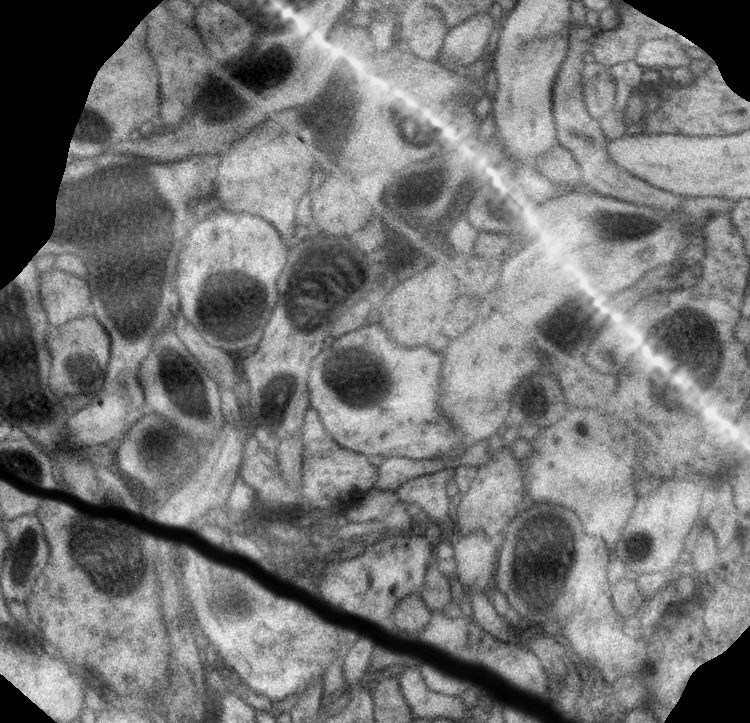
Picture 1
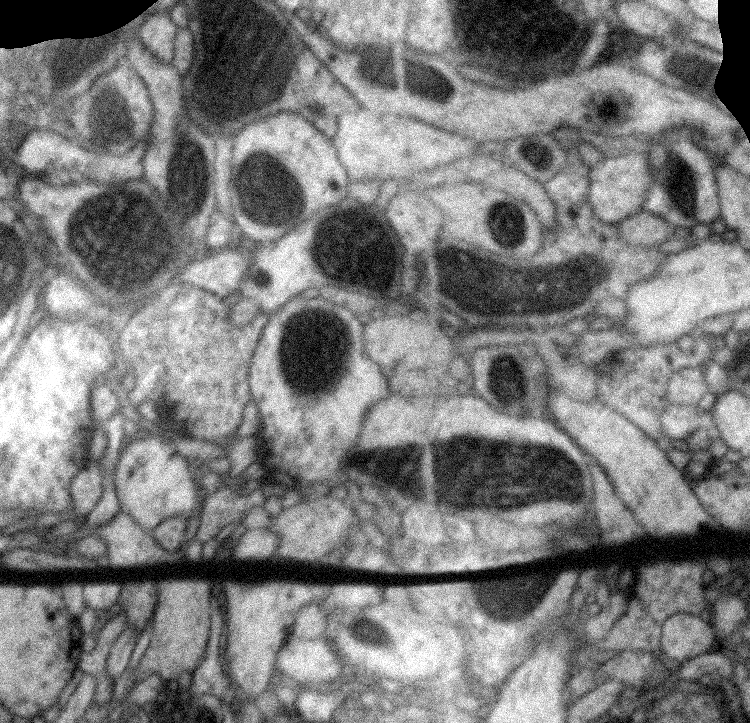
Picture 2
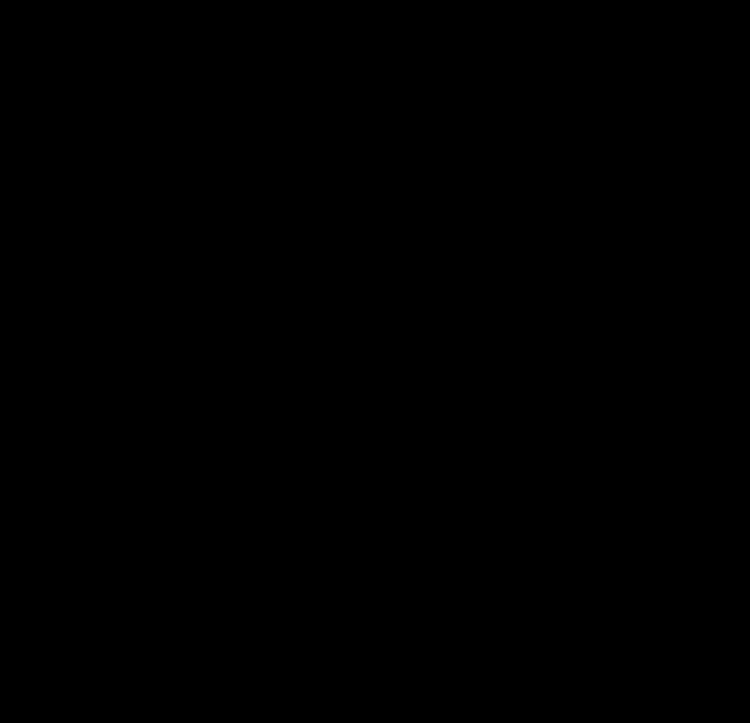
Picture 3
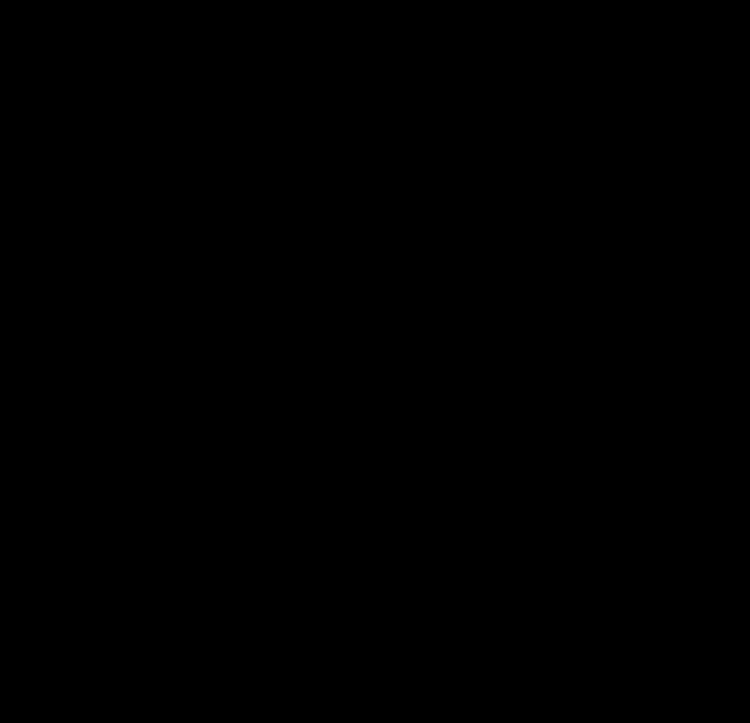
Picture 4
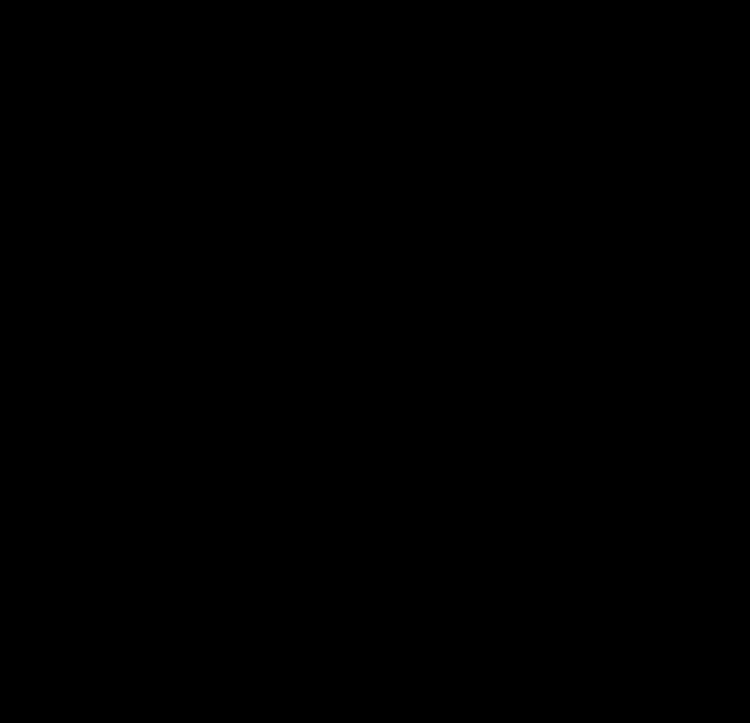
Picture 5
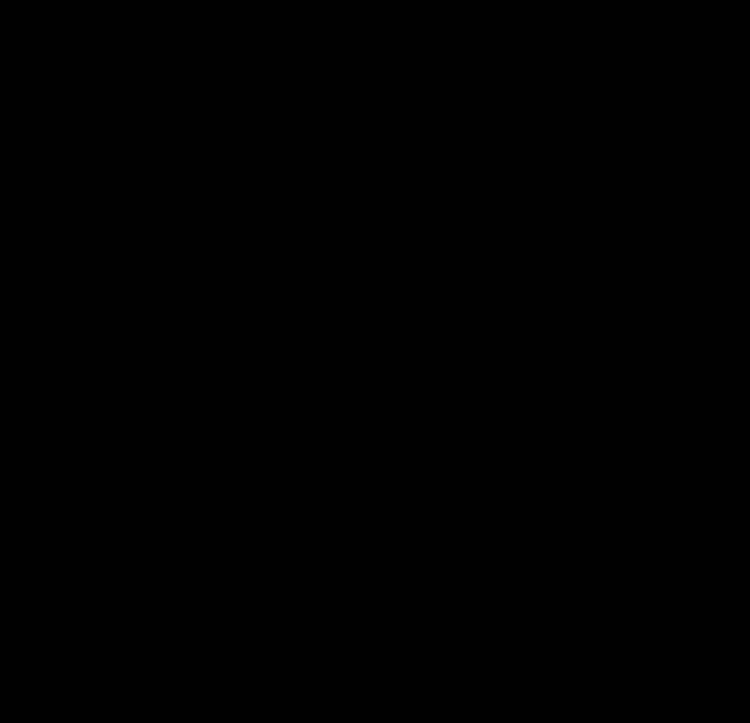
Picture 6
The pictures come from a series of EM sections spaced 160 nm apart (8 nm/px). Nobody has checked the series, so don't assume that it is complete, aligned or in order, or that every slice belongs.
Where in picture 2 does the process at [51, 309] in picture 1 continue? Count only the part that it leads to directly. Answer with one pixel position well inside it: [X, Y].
[157, 33]

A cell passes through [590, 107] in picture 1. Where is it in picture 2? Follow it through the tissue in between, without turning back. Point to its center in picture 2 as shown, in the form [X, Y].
[689, 387]

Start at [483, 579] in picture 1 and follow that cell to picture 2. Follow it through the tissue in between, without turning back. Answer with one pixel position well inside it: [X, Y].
[251, 549]

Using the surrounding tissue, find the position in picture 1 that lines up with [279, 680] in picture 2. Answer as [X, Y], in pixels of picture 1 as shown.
[641, 625]

